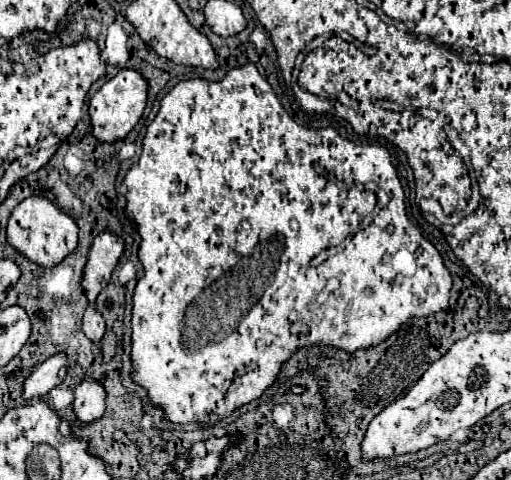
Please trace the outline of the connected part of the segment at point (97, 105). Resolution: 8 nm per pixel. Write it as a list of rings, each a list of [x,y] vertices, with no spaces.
[[[123,68],[117,72],[115,78],[105,82],[95,92],[95,96],[91,98],[91,104],[89,104],[95,138],[99,138],[101,142],[115,142],[115,140],[125,138],[135,128],[135,124],[139,122],[139,118],[145,110],[147,90],[149,90],[149,84],[147,84],[145,76],[135,68]]]

